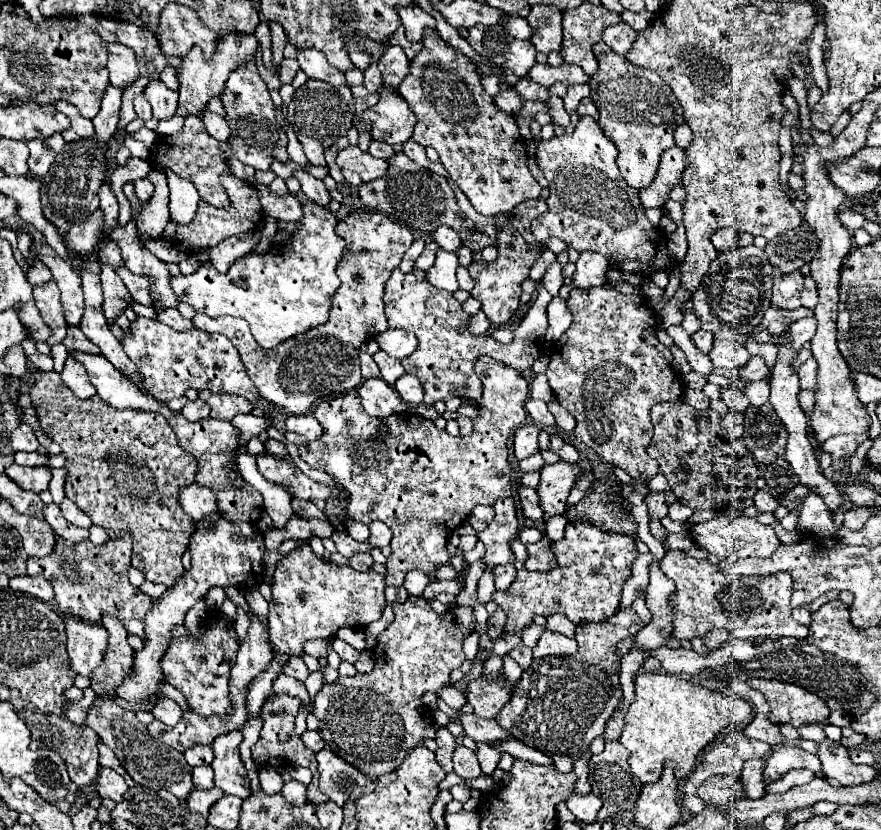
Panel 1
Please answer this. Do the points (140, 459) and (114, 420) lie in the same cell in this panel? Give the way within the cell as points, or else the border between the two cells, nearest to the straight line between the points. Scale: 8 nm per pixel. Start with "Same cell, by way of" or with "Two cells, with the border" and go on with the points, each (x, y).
Same cell, by way of (108, 431)

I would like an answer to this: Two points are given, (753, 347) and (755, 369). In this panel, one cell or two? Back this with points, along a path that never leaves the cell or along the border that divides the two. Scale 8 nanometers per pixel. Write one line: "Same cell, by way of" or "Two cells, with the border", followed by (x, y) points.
Two cells, with the border (753, 355), (761, 356), (762, 358), (764, 358), (764, 360), (766, 360), (767, 367), (771, 369)

